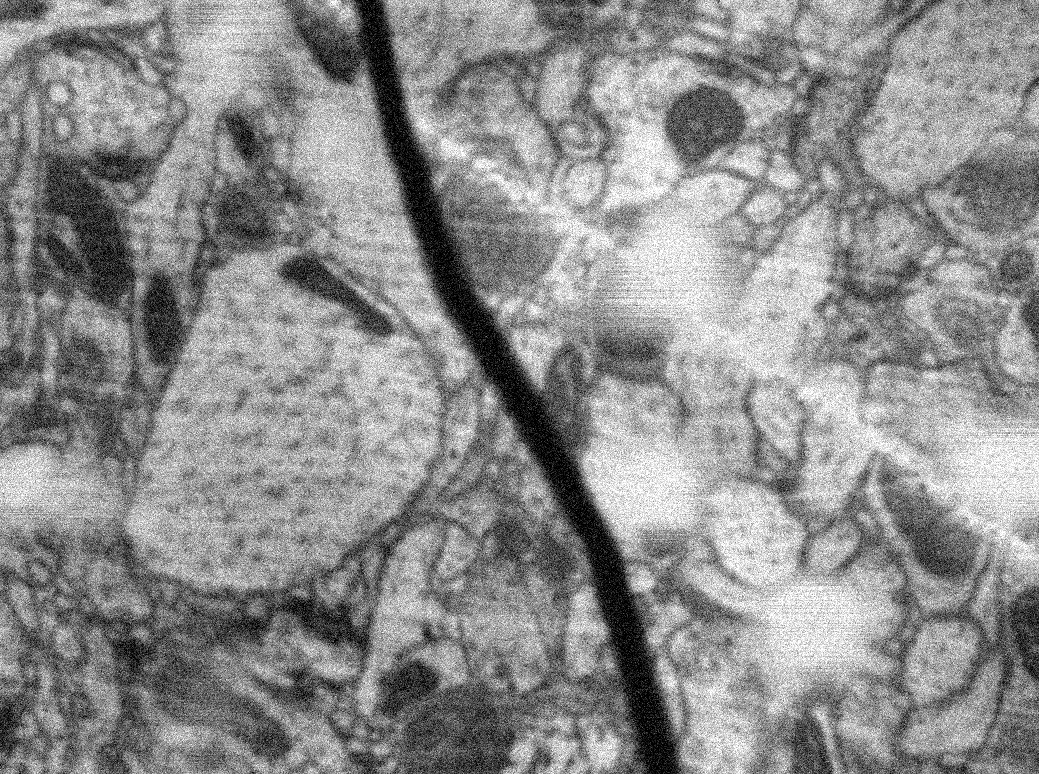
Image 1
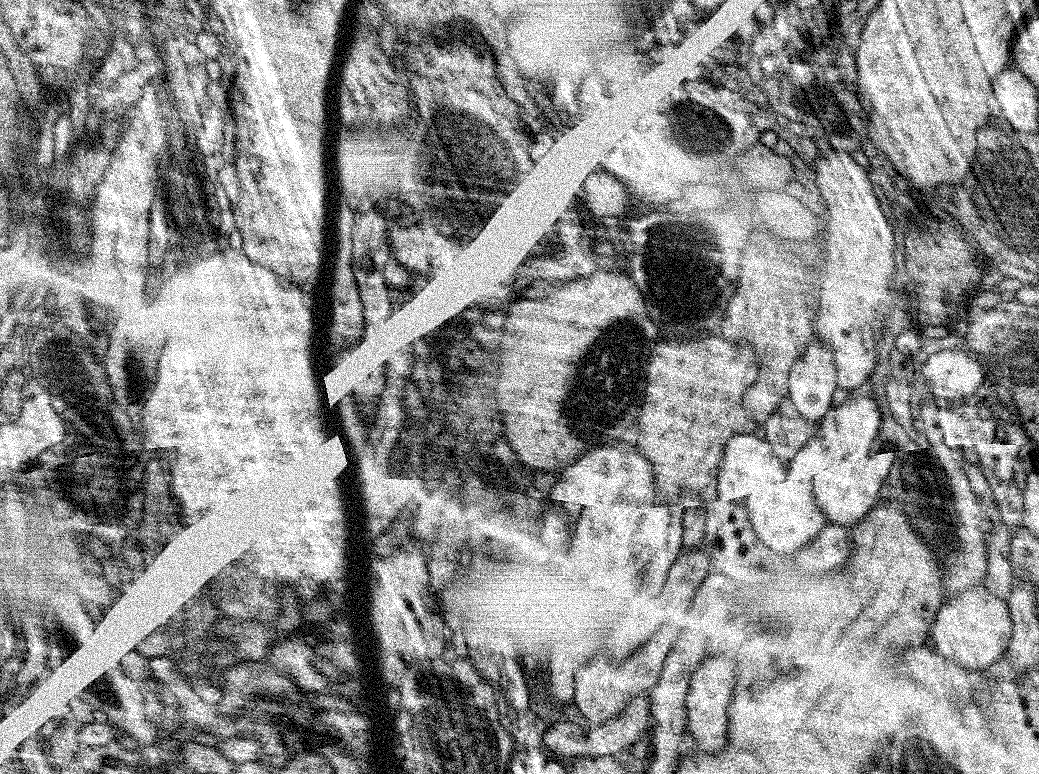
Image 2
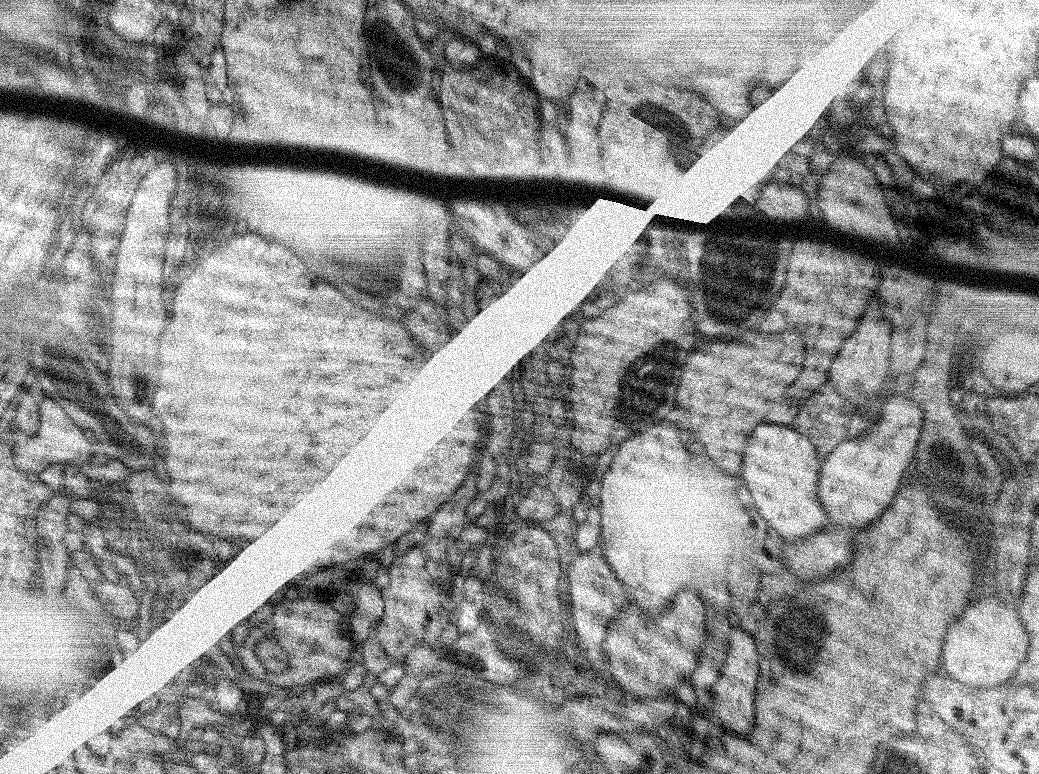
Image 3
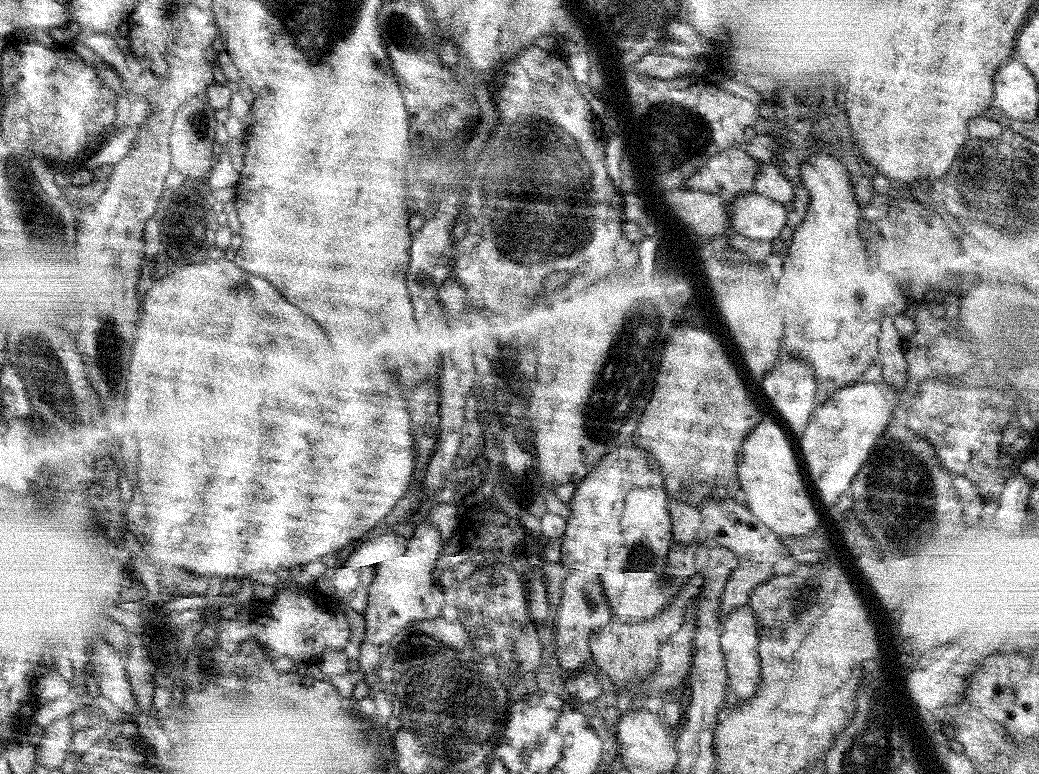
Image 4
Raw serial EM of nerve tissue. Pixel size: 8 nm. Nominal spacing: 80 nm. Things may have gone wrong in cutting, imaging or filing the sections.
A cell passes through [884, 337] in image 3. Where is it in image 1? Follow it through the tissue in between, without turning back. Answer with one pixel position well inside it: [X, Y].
[778, 418]

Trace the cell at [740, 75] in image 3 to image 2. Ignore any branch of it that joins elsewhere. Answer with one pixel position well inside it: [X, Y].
[730, 77]

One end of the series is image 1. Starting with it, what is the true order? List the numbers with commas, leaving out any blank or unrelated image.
1, 4, 2, 3

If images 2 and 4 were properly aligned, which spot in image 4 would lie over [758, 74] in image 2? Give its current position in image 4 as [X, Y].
[751, 70]

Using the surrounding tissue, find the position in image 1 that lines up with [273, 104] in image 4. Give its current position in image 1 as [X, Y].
[307, 105]

